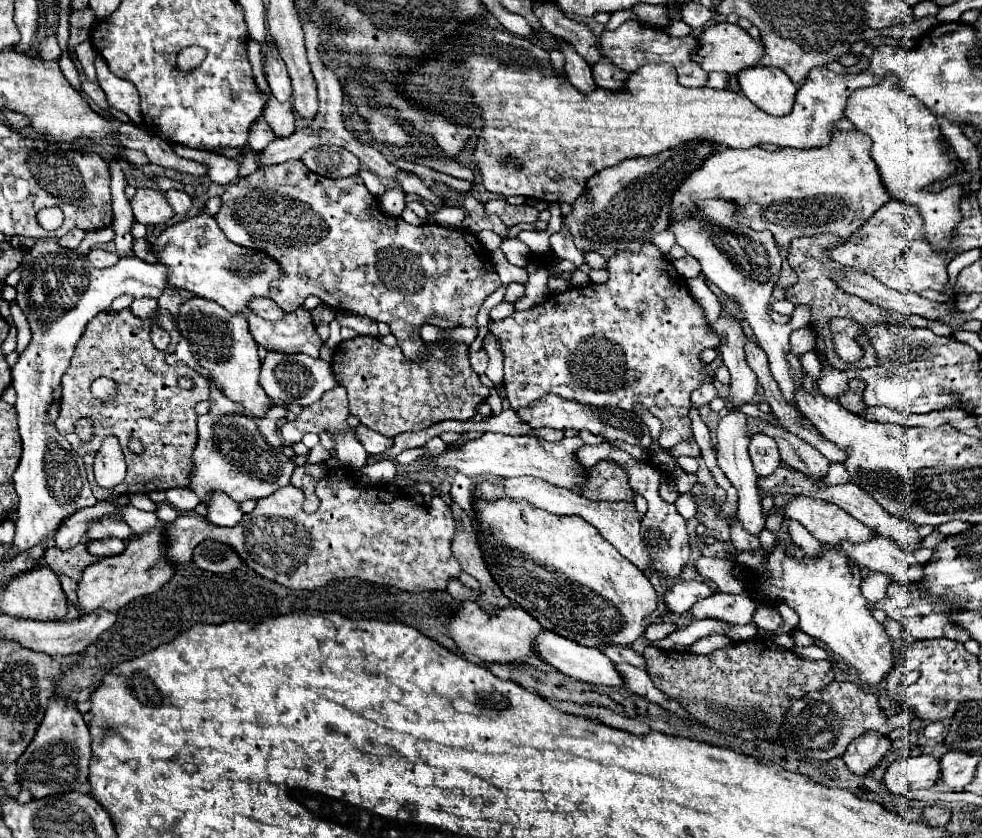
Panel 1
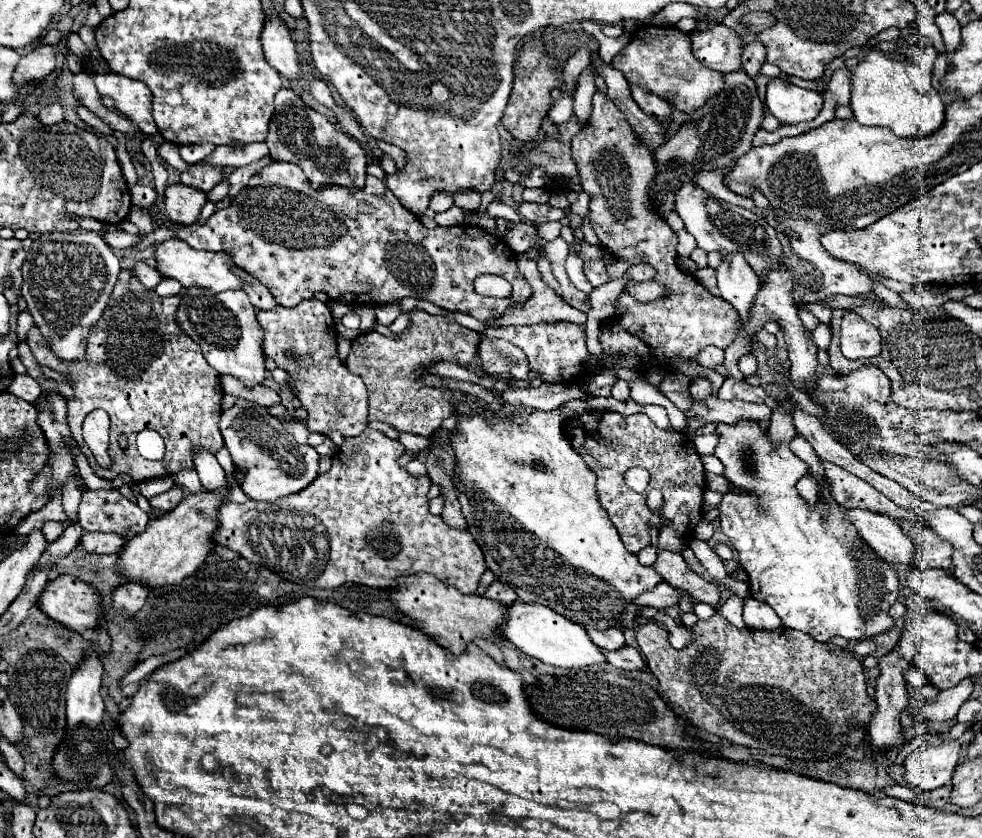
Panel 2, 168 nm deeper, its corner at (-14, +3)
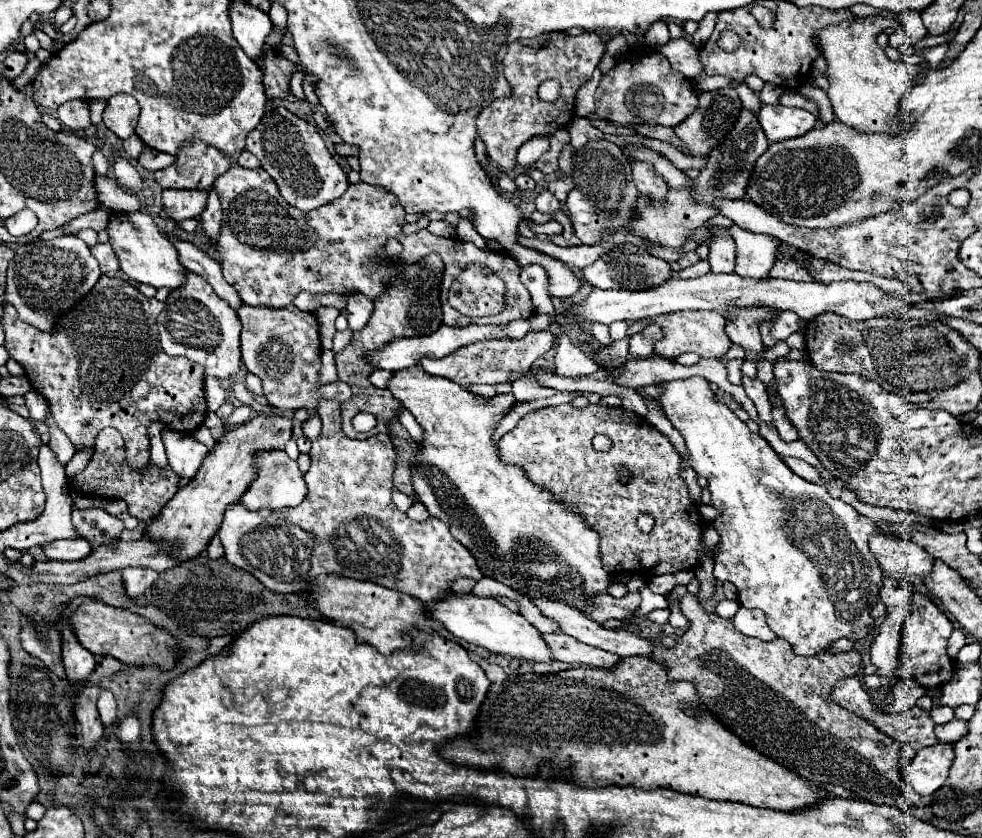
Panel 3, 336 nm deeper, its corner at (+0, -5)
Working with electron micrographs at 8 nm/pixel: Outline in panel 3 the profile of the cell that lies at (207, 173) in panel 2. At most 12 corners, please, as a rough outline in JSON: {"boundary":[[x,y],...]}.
{"boundary":[[190,139],[154,177],[162,189],[210,189],[230,155]]}

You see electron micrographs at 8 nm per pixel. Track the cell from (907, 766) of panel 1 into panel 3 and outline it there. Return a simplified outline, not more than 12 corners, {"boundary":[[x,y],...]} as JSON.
{"boundary":[[954,747],[920,749],[904,767],[918,795],[946,783]]}

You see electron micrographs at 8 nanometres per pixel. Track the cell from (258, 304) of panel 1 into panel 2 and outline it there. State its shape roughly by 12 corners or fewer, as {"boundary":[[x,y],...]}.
{"boundary":[[246,277],[244,291],[256,309],[278,307],[260,281]]}

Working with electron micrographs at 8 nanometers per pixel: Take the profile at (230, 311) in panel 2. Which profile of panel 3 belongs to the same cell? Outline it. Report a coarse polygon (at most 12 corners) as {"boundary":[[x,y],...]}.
{"boundary":[[186,271],[158,315],[164,353],[240,369],[240,321]]}

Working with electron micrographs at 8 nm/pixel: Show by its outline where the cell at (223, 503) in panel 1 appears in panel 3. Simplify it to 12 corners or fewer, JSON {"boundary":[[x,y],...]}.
{"boundary":[[162,429],[172,471],[192,479],[208,453],[190,433]]}

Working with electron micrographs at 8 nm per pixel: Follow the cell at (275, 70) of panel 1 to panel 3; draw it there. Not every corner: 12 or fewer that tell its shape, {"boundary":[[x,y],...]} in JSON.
{"boundary":[[246,1],[230,3],[234,39],[254,61],[272,31],[270,17]]}

